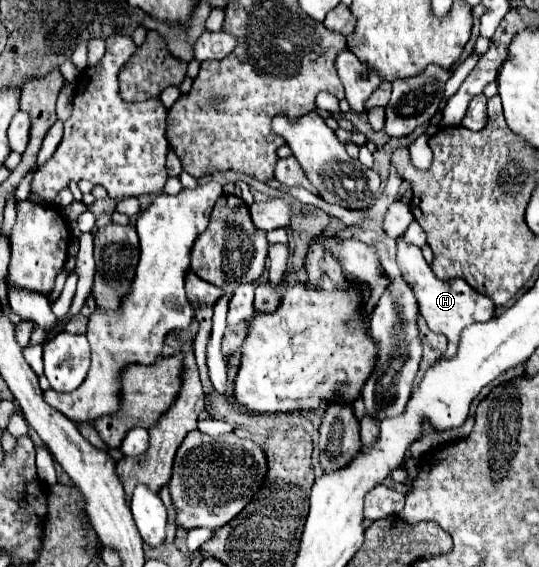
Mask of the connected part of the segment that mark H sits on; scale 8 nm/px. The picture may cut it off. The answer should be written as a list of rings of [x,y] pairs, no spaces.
[[[403,236],[397,238],[397,264],[401,268],[403,278],[411,284],[417,302],[419,302],[419,312],[425,318],[425,322],[429,324],[429,328],[433,332],[443,332],[449,340],[447,352],[445,356],[453,356],[455,352],[455,344],[459,340],[459,334],[465,326],[475,324],[475,322],[487,322],[493,318],[495,314],[495,304],[491,298],[479,294],[477,290],[473,290],[463,278],[453,278],[453,280],[439,280],[431,266],[425,262],[421,248],[415,244],[407,244],[403,240]]]

